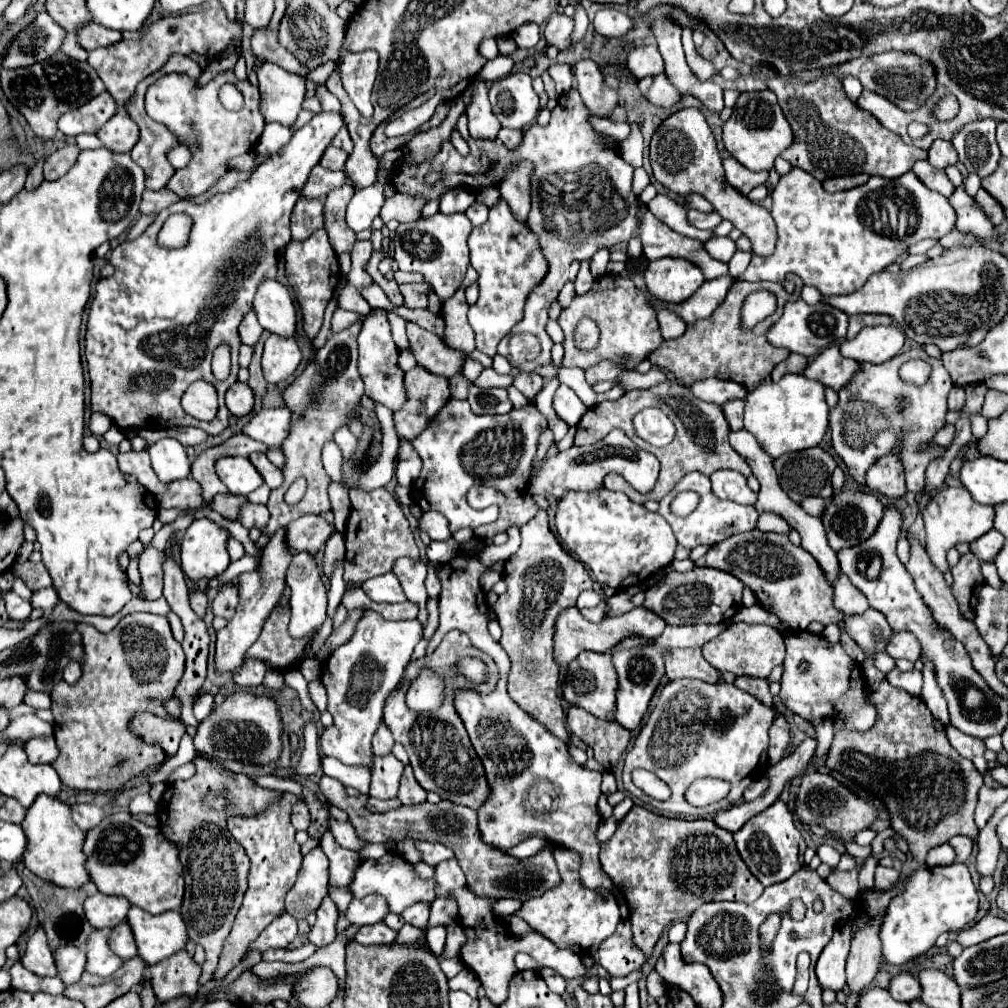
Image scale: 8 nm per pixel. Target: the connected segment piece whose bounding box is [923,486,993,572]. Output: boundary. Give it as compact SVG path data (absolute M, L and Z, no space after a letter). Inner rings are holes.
M943 486L933 494L929 504L925 506L923 520L925 520L925 532L927 532L927 552L931 556L931 562L941 572L945 572L947 570L945 554L949 548L953 548L957 542L973 542L993 528L993 508L979 506L979 502L975 502L963 486L959 488Z

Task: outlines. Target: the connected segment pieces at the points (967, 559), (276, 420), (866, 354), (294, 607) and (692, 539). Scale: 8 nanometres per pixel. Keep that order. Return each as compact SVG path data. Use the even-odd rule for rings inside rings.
M971 552L961 556L959 564L955 568L951 568L951 574L953 574L953 586L951 586L953 596L959 602L963 616L973 620L977 596L979 596L979 586L983 584L977 556Z
M263 408L249 418L243 426L243 434L263 442L267 446L281 446L289 432L289 410L281 408Z
M869 326L863 328L855 338L841 342L841 354L857 362L879 364L901 352L905 342L899 326Z
M297 554L291 560L291 566L287 568L287 586L291 588L291 622L289 622L289 634L293 638L305 638L325 622L325 610L327 610L327 590L323 586L323 576L319 566L315 564L315 558L309 554Z
M691 472L691 474L685 474L675 486L673 490L659 502L659 514L671 524L673 532L675 532L675 538L679 544L687 546L687 548L695 548L699 544L719 544L723 538L729 538L733 534L739 534L739 532L749 532L755 528L755 522L757 522L757 510L755 506L741 506L741 504L735 504L735 502L729 502L729 500L719 500L717 496L711 494L711 482L707 476L699 474L699 472ZM683 490L693 490L701 496L701 502L699 506L685 518L677 518L669 512L669 502L675 498L675 492L683 492Z

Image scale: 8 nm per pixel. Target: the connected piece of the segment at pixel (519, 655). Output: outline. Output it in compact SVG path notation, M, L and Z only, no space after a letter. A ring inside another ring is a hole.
M539 510L533 520L521 526L521 548L505 560L503 568L503 580L507 582L507 592L501 594L493 606L493 612L497 616L497 622L503 628L501 636L501 646L511 658L511 672L509 672L509 696L523 706L529 714L533 714L541 724L545 724L557 738L569 744L569 734L565 728L565 716L561 708L561 700L557 696L557 686L559 686L559 666L553 660L553 624L559 616L559 612L567 606L575 606L577 596L583 590L589 590L593 586L593 580L589 578L587 570L583 568L581 562L573 560L557 542L553 532L549 530L547 524L547 514L545 510Z

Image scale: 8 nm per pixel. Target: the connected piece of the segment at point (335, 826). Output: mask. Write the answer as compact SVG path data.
M328 816L327 821L328 828L333 832L336 842L341 847L358 852L359 848L365 846L365 842L355 836L355 830L353 830L353 826L349 824L349 822L339 824L339 822L335 822L331 816Z

